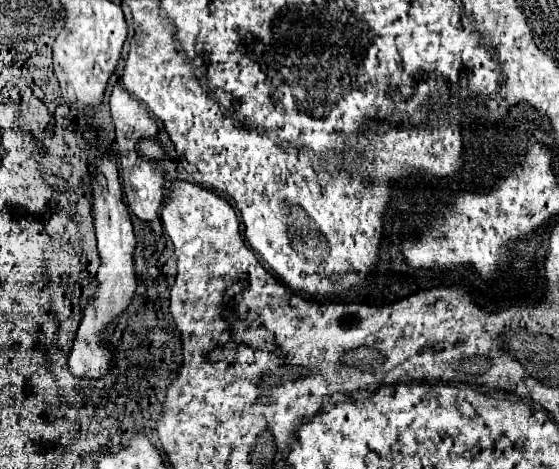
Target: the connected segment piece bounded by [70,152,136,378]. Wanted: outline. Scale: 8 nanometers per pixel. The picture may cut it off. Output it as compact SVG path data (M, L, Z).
M106 152L102 156L102 172L106 176L106 192L92 188L92 212L94 212L94 230L98 238L98 252L102 258L102 266L96 274L96 286L92 290L92 296L82 308L82 320L78 328L78 336L74 342L74 348L70 352L70 370L76 376L86 378L98 378L108 370L110 362L110 350L108 346L102 346L102 330L106 324L126 310L130 304L130 298L136 290L136 274L132 264L132 252L136 246L136 238L132 232L132 222L128 216L128 208L122 202L122 188L118 182L118 168L116 168L116 156Z

